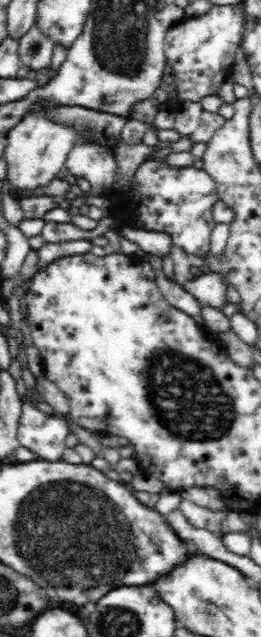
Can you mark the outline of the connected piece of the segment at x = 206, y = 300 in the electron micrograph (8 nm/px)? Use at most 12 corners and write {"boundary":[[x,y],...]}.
{"boundary":[[217,273],[176,276],[203,305],[220,310],[227,304],[227,288]]}

